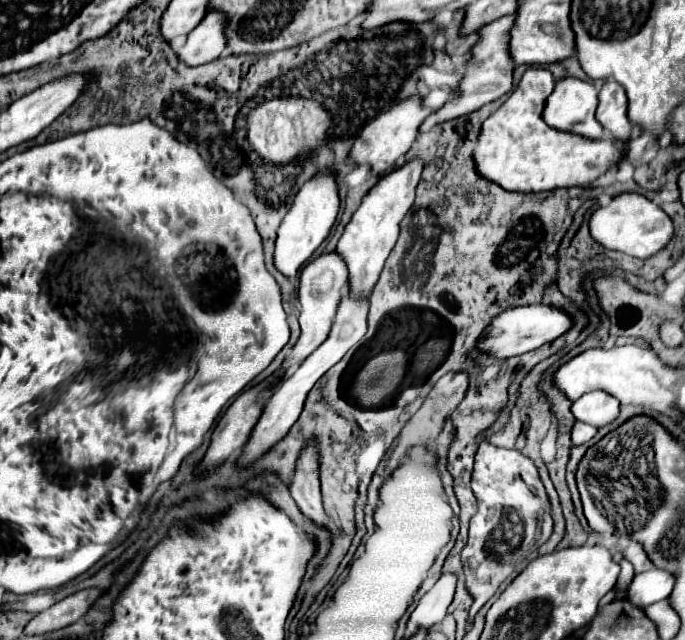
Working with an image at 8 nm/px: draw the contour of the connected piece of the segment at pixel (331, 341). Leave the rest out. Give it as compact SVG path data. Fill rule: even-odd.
M346 286L346 290L342 292L342 302L338 304L338 314L334 316L334 330L330 330L330 338L326 338L326 342L322 342L322 346L318 346L318 350L314 350L314 354L310 354L310 358L306 358L306 362L302 362L302 366L290 378L286 378L282 388L278 388L274 392L274 396L266 402L264 412L262 412L258 424L254 426L250 440L248 440L246 448L242 450L242 456L240 456L242 464L256 460L270 446L274 446L278 442L278 438L286 436L290 426L298 420L310 388L318 382L318 378L322 374L326 374L334 366L334 362L338 362L366 334L366 316L368 316L368 308L370 308L368 304L370 304L368 296L354 296L354 294L350 294L350 286Z

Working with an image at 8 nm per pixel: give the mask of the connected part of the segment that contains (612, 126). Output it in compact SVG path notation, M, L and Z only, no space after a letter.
M608 80L600 94L598 94L598 110L596 110L596 118L598 122L604 126L604 130L608 130L616 142L626 144L630 140L630 130L632 124L626 118L626 108L628 108L628 98L622 90L622 86L614 80Z

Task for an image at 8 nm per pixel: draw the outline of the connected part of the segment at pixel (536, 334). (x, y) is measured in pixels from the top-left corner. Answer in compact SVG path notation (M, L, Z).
M530 304L530 306L518 306L504 310L498 314L490 328L486 330L486 336L480 340L480 348L496 358L510 358L510 356L520 356L530 350L540 348L542 344L554 342L558 336L566 334L572 328L572 318L566 310L548 306L548 304Z

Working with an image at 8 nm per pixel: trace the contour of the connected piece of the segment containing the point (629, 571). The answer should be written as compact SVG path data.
M620 560L620 566L622 566L622 572L620 572L620 578L618 578L618 586L620 586L620 592L616 594L616 598L624 598L626 592L624 588L630 584L630 580L634 578L634 568L630 566L630 562L626 560Z

